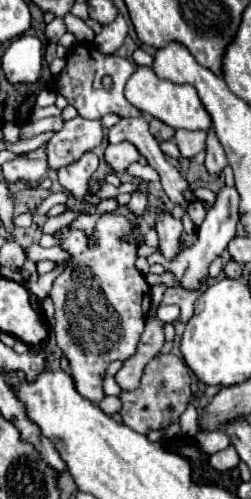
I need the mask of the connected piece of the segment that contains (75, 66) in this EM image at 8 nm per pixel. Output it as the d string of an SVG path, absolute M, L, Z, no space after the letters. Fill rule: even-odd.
M78 44L66 58L66 68L56 76L56 92L62 94L70 104L78 108L78 116L82 118L102 118L104 114L118 114L120 117L134 117L140 114L126 98L124 98L124 84L134 72L134 64L126 58L120 58L116 54L106 56L98 52L92 44ZM104 76L112 78L112 88L104 88L102 80Z

